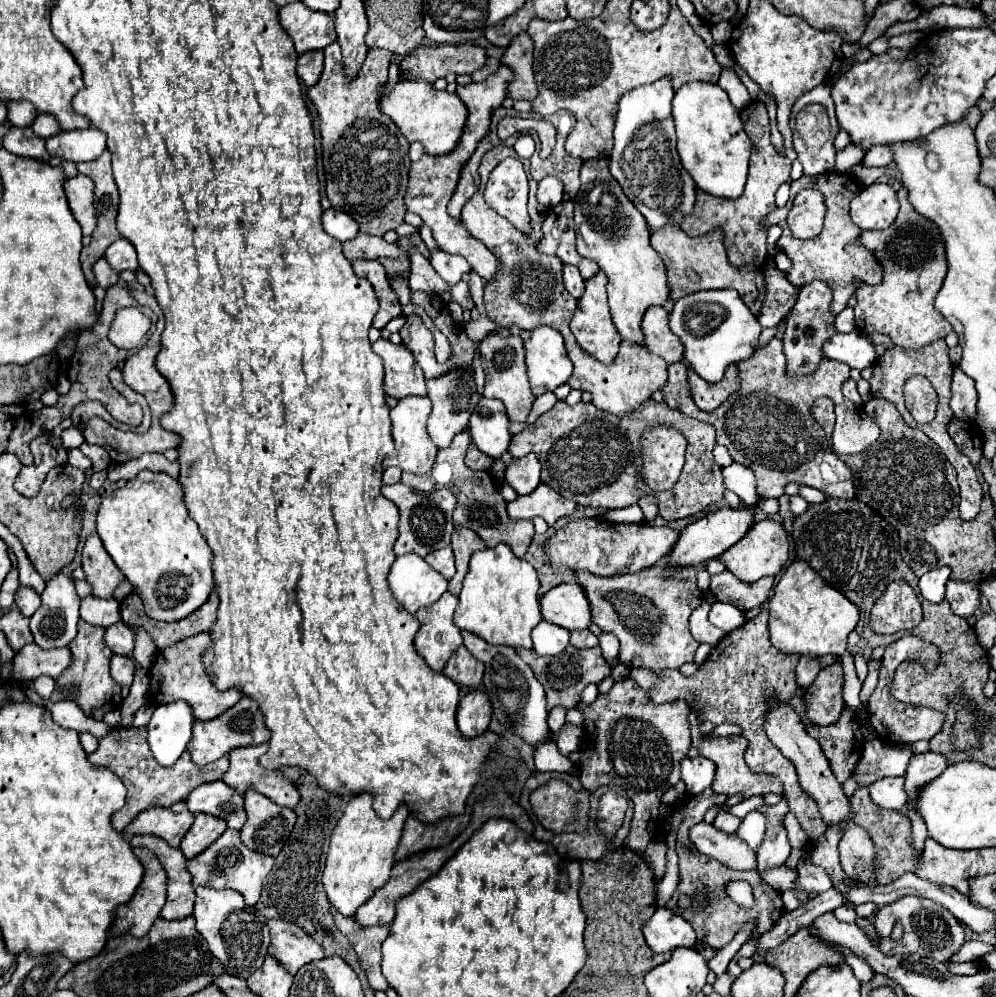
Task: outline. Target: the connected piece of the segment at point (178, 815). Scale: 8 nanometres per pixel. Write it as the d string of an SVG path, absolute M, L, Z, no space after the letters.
M186 801L174 803L172 807L154 807L142 811L126 829L124 837L132 837L136 833L150 833L166 839L172 847L178 847L184 835L188 833L188 827L192 827L194 813L188 811Z

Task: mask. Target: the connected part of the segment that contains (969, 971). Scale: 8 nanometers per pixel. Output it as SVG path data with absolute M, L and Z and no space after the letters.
M978 962L975 963L961 963L956 965L949 964L950 973L955 975L974 975L980 970Z

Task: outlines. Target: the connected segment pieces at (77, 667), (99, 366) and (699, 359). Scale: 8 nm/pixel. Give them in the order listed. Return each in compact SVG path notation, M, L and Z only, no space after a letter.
M80 619L78 623L78 635L74 637L74 641L68 645L72 651L72 665L68 667L68 671L64 671L60 675L58 683L58 691L52 695L52 701L60 701L60 689L62 685L78 685L78 699L76 703L84 709L86 715L102 721L102 717L108 711L114 711L120 707L122 699L120 699L120 685L110 677L110 659L112 659L112 649L104 643L104 627L92 625L84 619Z
M120 285L110 287L110 289L106 291L106 297L104 297L104 307L102 307L98 325L96 325L94 329L90 329L90 331L80 333L78 339L76 339L76 351L74 351L74 355L72 355L70 369L68 369L68 373L66 373L68 379L70 379L70 383L72 383L70 391L68 391L66 395L60 395L60 399L58 399L58 403L56 403L54 407L44 407L42 411L48 411L48 409L50 409L50 411L56 411L56 407L58 407L58 409L62 411L62 417L68 417L78 403L92 399L92 401L100 401L114 419L118 419L118 421L122 421L122 423L128 423L128 425L140 425L140 421L142 421L142 409L140 409L140 405L136 405L136 403L130 405L130 403L126 401L126 397L120 395L116 389L112 389L112 383L108 381L110 369L114 369L120 361L126 361L126 359L132 355L132 351L118 349L118 347L116 347L114 343L110 343L110 339L108 339L108 329L110 329L110 325L112 325L112 321L114 321L114 315L116 315L116 311L122 309L122 307L138 307L138 309L142 309L144 315L148 315L148 317L152 319L152 323L156 323L156 315L154 315L150 309L140 307L140 303L138 303L128 291L124 291Z
M734 289L696 291L680 297L670 311L668 325L682 341L682 357L686 365L708 383L718 383L724 379L722 373L728 365L748 359L754 353L760 337L760 323L756 315L750 313Z

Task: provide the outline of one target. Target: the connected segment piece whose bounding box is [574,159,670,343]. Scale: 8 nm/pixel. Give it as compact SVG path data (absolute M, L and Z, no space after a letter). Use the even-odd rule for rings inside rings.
M608 159L584 161L582 169L580 169L580 181L582 181L582 185L580 185L580 191L574 199L574 223L576 223L576 233L578 233L578 253L594 259L598 263L598 267L608 275L610 313L614 315L614 325L616 325L618 333L622 335L622 339L628 339L632 343L640 343L642 341L640 321L642 321L644 311L652 305L664 305L670 299L670 287L666 281L666 267L664 267L658 251L654 251L654 247L650 245L650 231L648 231L644 217L640 215L640 211L636 211L632 201L626 199L620 183L616 183L616 179L612 179L612 173L608 171ZM606 195L610 195L616 201L616 205L608 205L604 199Z

